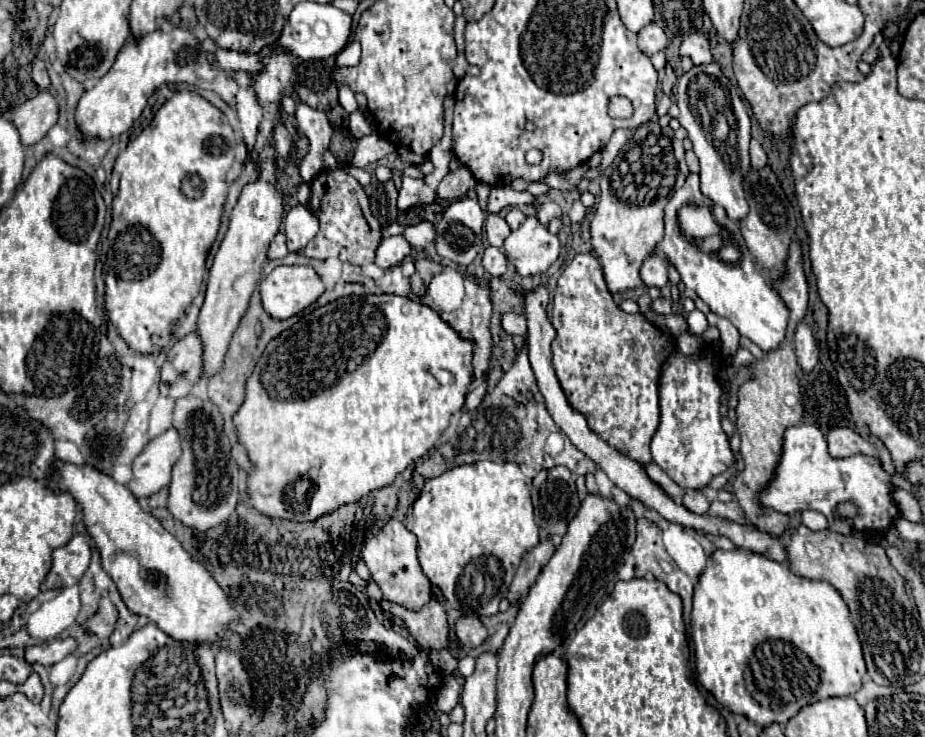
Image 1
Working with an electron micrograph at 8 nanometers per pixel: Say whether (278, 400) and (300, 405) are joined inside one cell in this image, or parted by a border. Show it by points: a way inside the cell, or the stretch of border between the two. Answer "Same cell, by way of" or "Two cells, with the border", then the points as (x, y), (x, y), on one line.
Same cell, by way of (285, 412)

